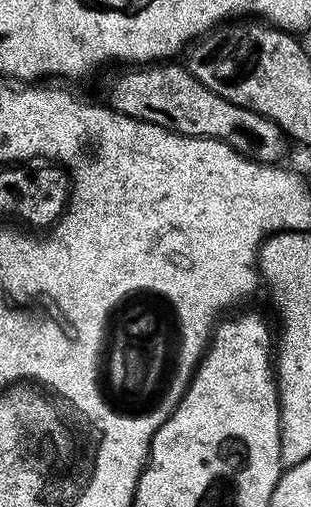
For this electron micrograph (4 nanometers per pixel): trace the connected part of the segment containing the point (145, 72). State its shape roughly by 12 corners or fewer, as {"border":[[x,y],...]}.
{"border":[[177,63],[129,67],[108,108],[261,165],[287,138]]}

